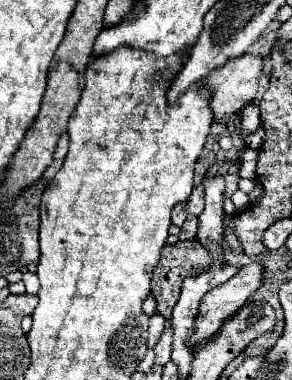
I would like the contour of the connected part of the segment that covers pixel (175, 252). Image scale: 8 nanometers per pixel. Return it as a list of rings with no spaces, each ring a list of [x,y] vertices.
[[[177,241],[175,245],[165,245],[161,249],[161,261],[153,271],[153,297],[157,301],[157,313],[165,319],[171,317],[171,311],[179,299],[181,285],[187,277],[195,277],[201,271],[209,269],[213,257],[205,253],[205,247],[197,241]]]

